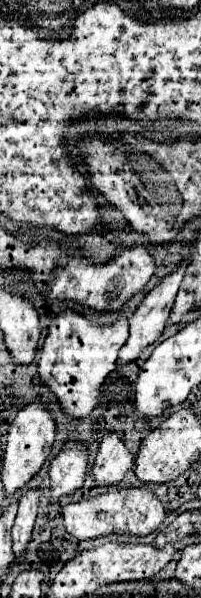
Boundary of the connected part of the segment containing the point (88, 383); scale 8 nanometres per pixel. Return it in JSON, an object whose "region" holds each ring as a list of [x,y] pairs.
{"region":[[[65,311],[51,319],[49,335],[39,351],[37,371],[39,379],[45,387],[51,389],[63,413],[73,419],[85,419],[101,401],[101,385],[115,369],[117,353],[127,341],[129,321],[127,317],[119,317],[115,325],[99,327],[89,317],[77,315],[73,311]]]}

